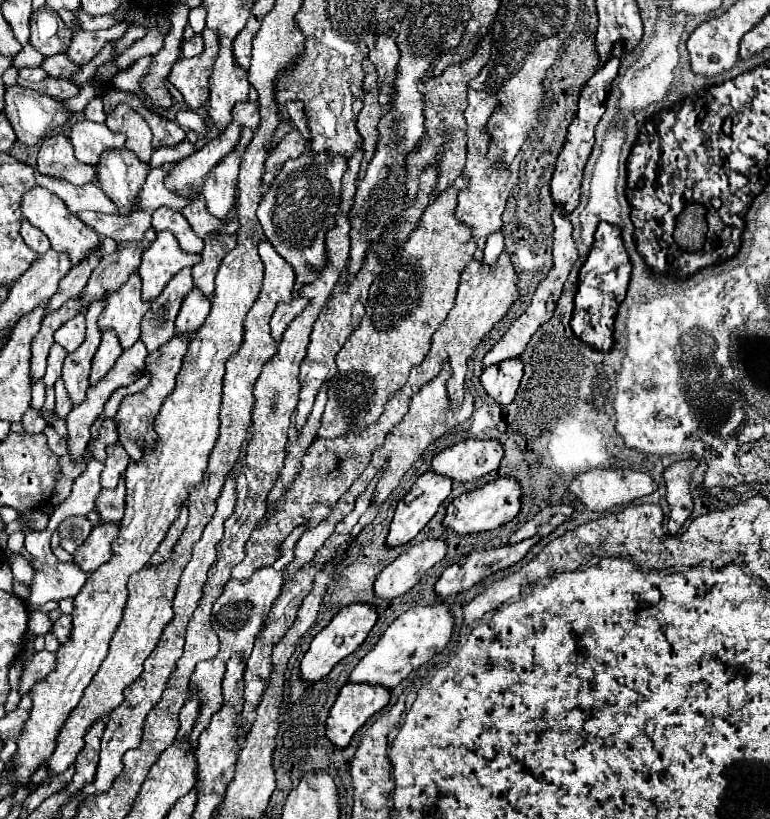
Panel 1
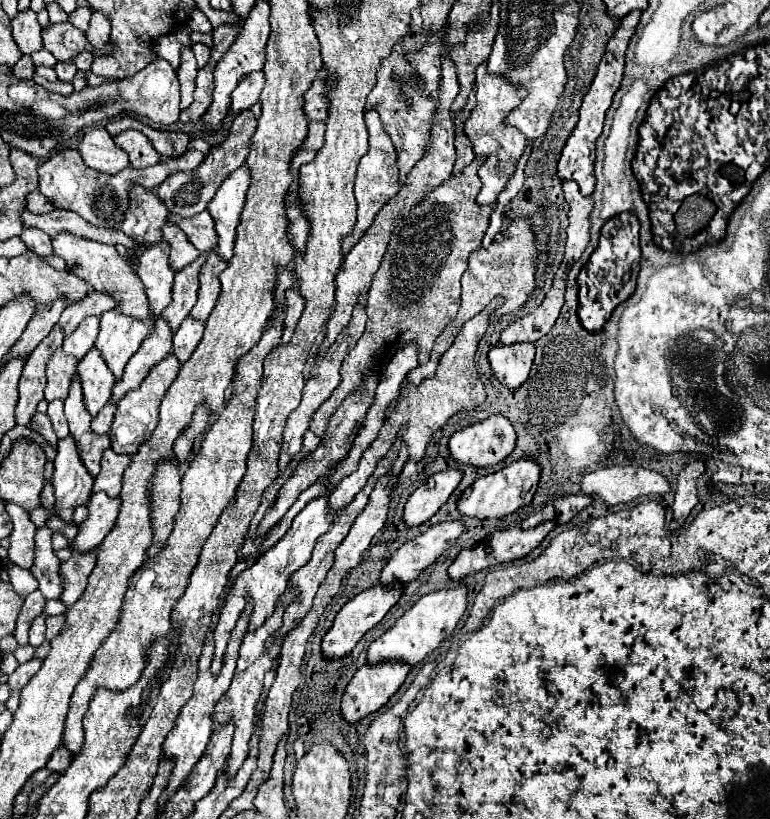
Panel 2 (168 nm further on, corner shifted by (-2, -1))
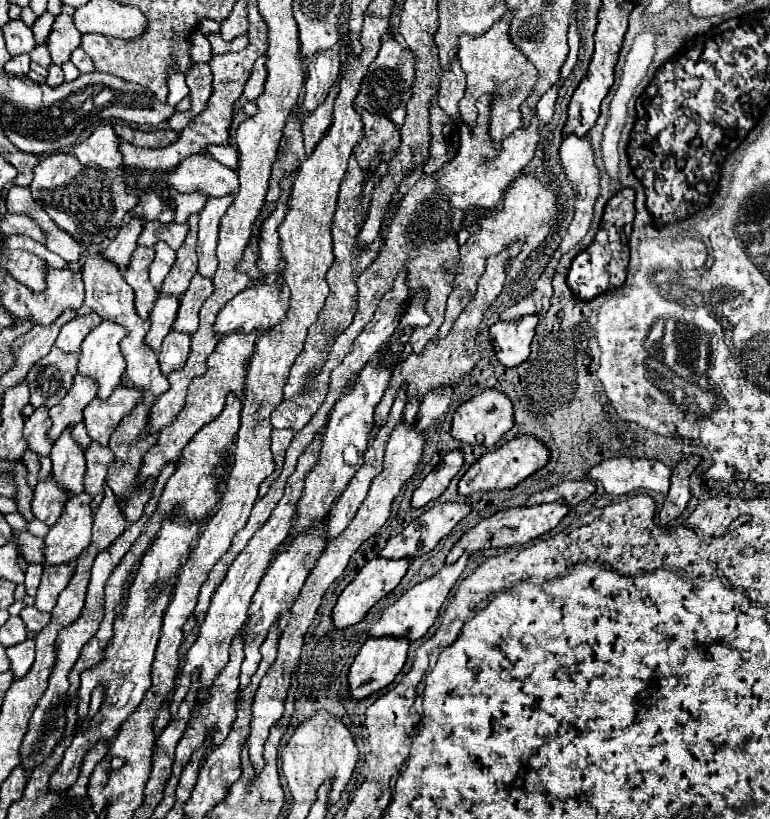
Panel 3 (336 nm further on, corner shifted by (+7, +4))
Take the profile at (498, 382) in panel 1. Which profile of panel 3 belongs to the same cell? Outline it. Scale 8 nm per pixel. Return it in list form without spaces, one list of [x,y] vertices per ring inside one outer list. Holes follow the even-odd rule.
[[[522,317],[516,323],[498,321],[490,327],[490,343],[496,351],[500,365],[518,367],[530,355],[530,341],[534,337],[534,327],[538,325],[538,317]]]

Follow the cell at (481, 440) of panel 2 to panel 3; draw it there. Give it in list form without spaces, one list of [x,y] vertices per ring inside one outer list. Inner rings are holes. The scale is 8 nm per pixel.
[[[488,389],[482,395],[466,401],[466,403],[462,403],[458,407],[458,411],[454,413],[454,421],[452,421],[452,431],[450,433],[460,443],[468,443],[468,445],[476,445],[478,443],[478,445],[484,445],[486,449],[490,449],[502,439],[502,435],[506,431],[512,429],[512,425],[514,425],[514,417],[512,417],[510,399],[504,393],[496,391],[496,389]]]

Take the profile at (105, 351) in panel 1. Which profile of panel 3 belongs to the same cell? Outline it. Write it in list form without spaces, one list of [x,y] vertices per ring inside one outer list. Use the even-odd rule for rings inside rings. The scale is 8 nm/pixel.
[[[76,373],[72,389],[58,405],[50,409],[50,419],[52,419],[50,437],[56,439],[68,425],[74,427],[76,423],[80,423],[84,407],[96,397],[96,393],[98,393],[98,383],[92,377],[84,377],[82,373]]]

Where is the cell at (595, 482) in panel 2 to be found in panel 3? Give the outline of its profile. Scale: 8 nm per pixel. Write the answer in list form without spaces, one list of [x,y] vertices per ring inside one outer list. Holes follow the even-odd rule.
[[[616,457],[594,465],[586,473],[586,479],[600,481],[610,495],[624,495],[638,489],[668,493],[670,475],[672,471],[658,459]]]

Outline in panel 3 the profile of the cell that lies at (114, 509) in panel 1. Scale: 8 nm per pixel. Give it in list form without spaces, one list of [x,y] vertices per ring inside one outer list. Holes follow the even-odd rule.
[[[80,493],[66,501],[64,513],[56,525],[50,527],[44,543],[46,543],[46,561],[44,565],[60,565],[74,561],[82,549],[90,545],[92,539],[92,497],[88,493]]]

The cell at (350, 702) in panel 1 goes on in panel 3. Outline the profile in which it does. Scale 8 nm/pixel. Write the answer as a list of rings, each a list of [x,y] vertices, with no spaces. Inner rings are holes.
[[[370,637],[358,651],[350,671],[350,697],[366,699],[394,681],[406,663],[408,641],[396,637]]]

